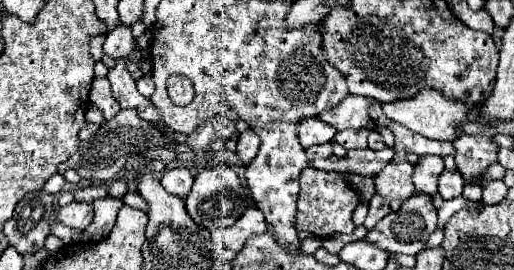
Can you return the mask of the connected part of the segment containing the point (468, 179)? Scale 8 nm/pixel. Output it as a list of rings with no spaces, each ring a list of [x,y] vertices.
[[[497,132],[491,134],[463,134],[461,140],[455,140],[455,162],[465,184],[477,184],[479,174],[497,162]]]

